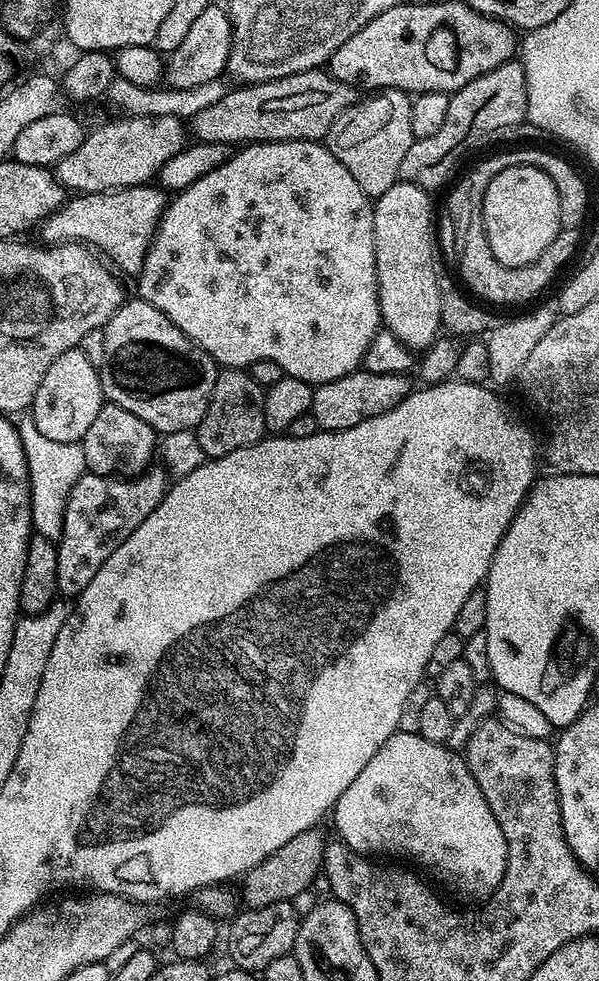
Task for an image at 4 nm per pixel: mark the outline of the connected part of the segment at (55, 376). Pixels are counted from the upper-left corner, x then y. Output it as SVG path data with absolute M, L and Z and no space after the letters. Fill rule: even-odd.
M77 346L66 350L66 354L58 354L58 358L50 362L50 370L42 374L38 394L34 394L30 419L44 437L51 438L54 442L79 444L105 403L99 367L91 365L90 359Z

